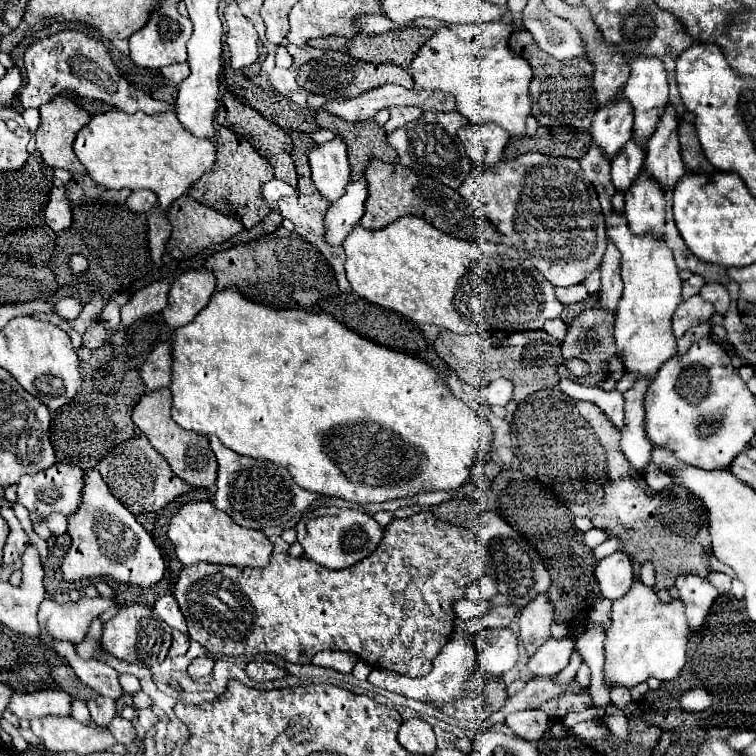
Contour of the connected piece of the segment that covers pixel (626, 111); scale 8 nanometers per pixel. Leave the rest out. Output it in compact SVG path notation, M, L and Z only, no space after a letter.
M622 94L598 108L592 120L592 136L608 158L612 158L624 146L624 142L632 138L632 122L632 104L622 98Z

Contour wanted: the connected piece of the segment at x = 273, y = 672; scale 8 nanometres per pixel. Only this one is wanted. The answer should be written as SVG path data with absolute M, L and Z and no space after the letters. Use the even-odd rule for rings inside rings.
M252 660L248 666L246 666L246 672L252 680L256 682L266 682L266 680L276 680L276 678L284 678L286 676L286 670L272 664L272 662L266 662L266 660Z

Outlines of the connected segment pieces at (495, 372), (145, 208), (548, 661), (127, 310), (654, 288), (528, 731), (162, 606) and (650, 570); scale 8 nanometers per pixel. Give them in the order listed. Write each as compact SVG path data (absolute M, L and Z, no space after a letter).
M444 330L434 340L434 350L458 378L474 388L484 388L496 378L510 378L514 382L514 400L524 400L528 394L544 388L554 388L560 380L558 366L562 364L560 342L556 342L544 330L534 332L484 332L460 336Z
M134 190L128 200L126 200L128 208L134 212L150 212L158 206L158 198L152 190Z
M570 636L560 640L550 638L530 658L528 666L536 676L556 676L560 670L568 666L572 652L574 652L574 640Z
M156 280L148 284L144 290L138 290L124 306L122 306L122 324L132 326L136 320L158 314L164 310L168 302L170 282Z
M612 210L606 220L606 234L610 242L620 250L620 274L624 280L622 298L616 312L614 334L616 334L616 352L626 366L626 374L616 382L618 392L626 392L632 388L636 378L654 378L656 370L672 358L676 350L676 336L672 334L672 314L676 306L682 302L680 294L680 278L678 268L672 256L672 250L664 240L656 238L652 232L634 234L628 226L624 214Z
M518 710L506 716L506 724L514 734L526 736L530 742L538 742L548 726L548 714L544 710Z
M166 594L166 596L158 598L156 604L154 604L154 612L156 612L170 628L174 628L174 630L180 632L186 632L186 620L184 620L182 612L178 610L178 604L176 604L176 600L174 600L172 594Z
M646 562L642 565L639 579L648 587L655 584L654 566L651 562Z

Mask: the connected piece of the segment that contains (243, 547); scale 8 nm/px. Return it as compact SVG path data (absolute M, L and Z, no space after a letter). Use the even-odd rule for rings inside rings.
M210 502L184 504L178 510L178 514L170 520L168 538L172 540L176 556L184 566L192 566L196 562L208 562L208 564L264 568L268 566L272 554L272 542L264 536L264 532L236 526L232 518L228 518L228 514L216 510Z

